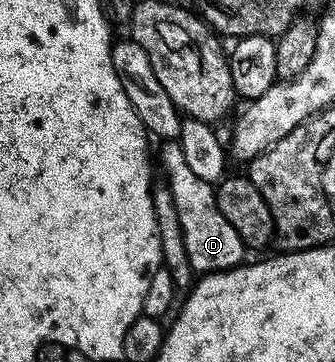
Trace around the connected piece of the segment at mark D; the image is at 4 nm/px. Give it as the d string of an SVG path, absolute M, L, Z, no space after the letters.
M169 140L164 143L161 150L161 166L165 169L165 178L169 181L169 194L173 197L173 206L177 209L177 222L181 225L181 242L185 245L185 254L189 262L200 272L220 272L222 270L236 270L238 266L246 261L245 250L247 243L241 239L239 232L227 224L227 216L219 212L217 207L217 192L214 183L207 180L199 180L187 160L183 160L183 148L176 141Z

